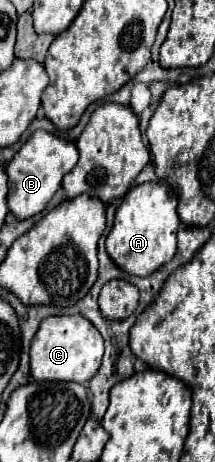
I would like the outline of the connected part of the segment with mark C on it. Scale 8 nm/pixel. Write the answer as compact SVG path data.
M50 316L40 322L40 328L30 348L30 374L36 382L60 380L88 384L100 368L104 354L104 340L96 326L84 316Z

